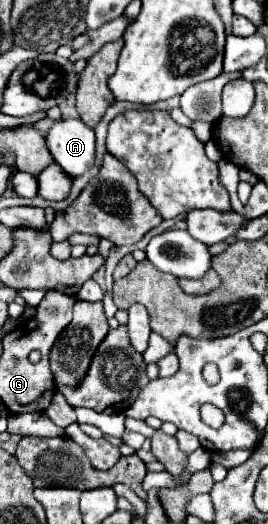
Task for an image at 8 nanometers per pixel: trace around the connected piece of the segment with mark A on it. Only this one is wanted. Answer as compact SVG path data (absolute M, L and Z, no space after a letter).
M56 120L46 134L48 150L72 178L88 172L96 162L96 136L82 120Z

